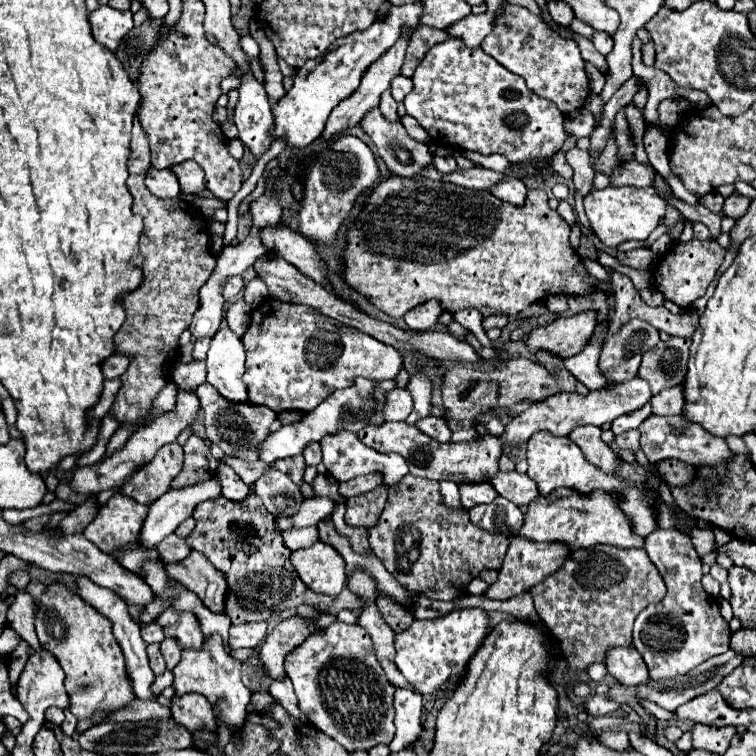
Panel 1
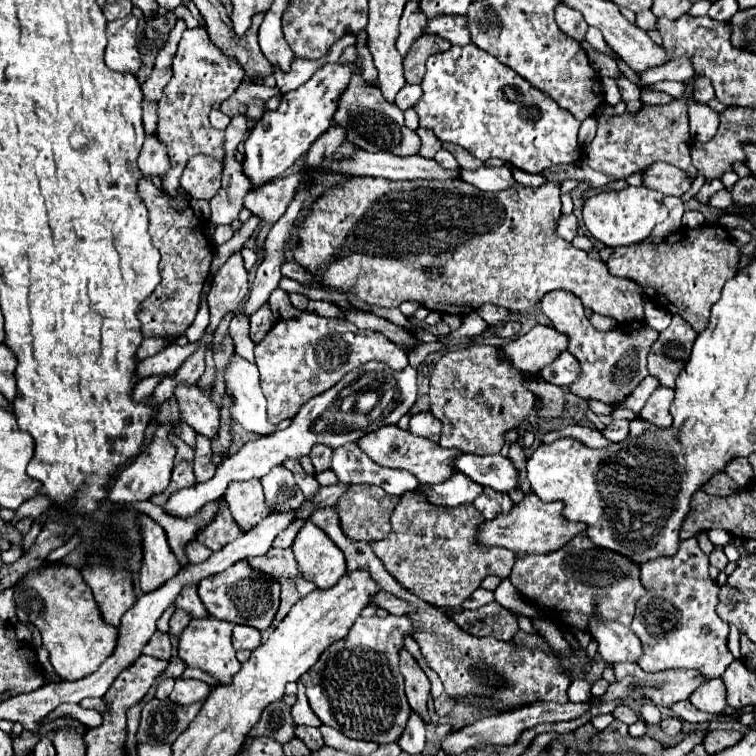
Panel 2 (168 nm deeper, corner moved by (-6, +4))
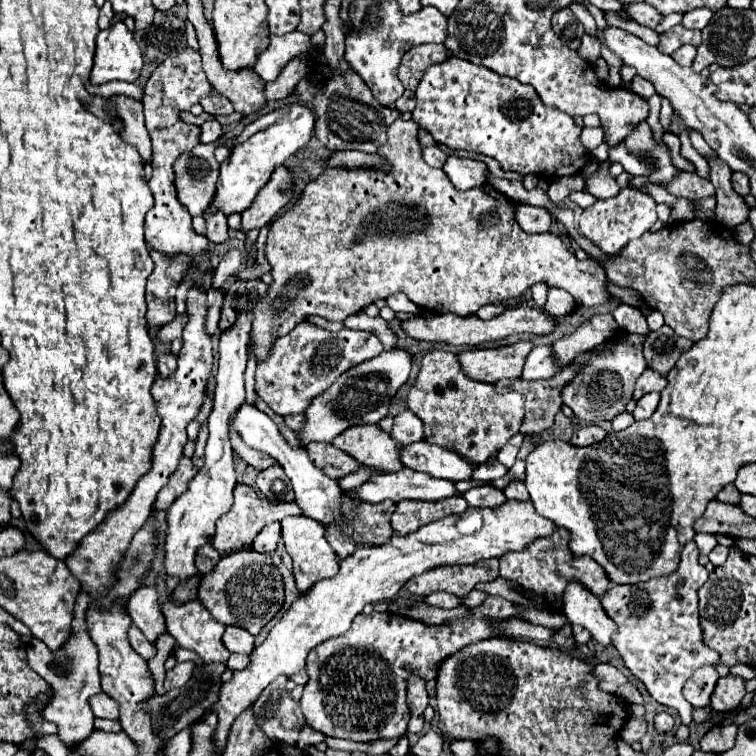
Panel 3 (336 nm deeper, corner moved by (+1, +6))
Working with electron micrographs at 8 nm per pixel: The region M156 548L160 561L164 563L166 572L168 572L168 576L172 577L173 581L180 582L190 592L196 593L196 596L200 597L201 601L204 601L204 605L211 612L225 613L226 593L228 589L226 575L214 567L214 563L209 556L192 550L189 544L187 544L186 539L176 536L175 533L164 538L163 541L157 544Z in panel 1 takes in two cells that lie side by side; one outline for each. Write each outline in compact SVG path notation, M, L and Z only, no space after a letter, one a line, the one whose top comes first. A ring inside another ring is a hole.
M170 534L157 544L158 557L160 561L167 565L169 563L179 563L190 556L192 548L187 544L186 539Z
M192 550L187 559L179 563L165 565L168 576L180 582L190 592L196 593L211 612L225 613L228 583L226 575L218 568L209 556Z

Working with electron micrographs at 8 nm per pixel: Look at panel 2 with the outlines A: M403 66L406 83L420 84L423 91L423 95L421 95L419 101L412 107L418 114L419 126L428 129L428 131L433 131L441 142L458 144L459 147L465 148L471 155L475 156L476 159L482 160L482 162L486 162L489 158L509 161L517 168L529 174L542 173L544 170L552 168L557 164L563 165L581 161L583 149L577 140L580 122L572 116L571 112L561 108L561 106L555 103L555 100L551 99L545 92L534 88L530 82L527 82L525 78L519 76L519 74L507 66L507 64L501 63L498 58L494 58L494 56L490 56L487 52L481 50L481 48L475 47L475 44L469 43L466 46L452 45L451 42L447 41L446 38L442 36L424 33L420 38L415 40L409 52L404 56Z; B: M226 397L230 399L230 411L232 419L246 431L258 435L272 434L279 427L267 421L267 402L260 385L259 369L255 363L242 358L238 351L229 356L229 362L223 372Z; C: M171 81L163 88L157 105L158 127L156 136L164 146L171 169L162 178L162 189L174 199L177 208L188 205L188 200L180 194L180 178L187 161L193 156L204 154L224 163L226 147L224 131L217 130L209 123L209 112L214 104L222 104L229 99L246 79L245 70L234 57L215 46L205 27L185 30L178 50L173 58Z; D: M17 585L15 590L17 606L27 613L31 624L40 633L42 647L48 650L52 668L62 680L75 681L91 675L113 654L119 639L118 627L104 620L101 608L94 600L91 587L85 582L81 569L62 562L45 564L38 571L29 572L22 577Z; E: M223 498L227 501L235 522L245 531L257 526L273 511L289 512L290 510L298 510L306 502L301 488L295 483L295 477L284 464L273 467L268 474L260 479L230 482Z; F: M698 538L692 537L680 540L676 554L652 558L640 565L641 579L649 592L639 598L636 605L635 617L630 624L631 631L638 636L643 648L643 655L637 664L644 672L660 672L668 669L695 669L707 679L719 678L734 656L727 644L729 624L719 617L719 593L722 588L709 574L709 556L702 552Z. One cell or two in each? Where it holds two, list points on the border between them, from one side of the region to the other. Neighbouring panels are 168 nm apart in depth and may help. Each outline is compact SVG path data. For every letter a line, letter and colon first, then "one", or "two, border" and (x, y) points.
A: two, border (451, 44), (444, 51), (438, 51), (426, 60), (424, 74), (420, 83)
B: one
C: one
D: one
E: two, border (260, 479), (265, 502), (273, 510)
F: one

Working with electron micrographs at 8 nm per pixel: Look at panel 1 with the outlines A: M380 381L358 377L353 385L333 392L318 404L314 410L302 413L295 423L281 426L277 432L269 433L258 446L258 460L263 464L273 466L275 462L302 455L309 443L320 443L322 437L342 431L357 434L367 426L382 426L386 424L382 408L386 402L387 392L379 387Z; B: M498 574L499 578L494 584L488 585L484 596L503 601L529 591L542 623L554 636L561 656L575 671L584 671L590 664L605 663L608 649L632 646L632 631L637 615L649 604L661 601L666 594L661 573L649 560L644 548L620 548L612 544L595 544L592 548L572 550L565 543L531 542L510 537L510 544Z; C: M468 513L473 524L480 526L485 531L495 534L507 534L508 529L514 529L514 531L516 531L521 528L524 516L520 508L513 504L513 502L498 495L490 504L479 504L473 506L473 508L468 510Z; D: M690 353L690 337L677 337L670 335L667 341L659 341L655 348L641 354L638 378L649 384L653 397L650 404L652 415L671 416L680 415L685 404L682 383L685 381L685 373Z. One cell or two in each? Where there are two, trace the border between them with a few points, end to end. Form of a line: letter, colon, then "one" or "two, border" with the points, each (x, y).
A: one
B: two, border (572, 550), (564, 558), (560, 567), (527, 590)
C: one
D: two, border (681, 385), (668, 387), (653, 395)

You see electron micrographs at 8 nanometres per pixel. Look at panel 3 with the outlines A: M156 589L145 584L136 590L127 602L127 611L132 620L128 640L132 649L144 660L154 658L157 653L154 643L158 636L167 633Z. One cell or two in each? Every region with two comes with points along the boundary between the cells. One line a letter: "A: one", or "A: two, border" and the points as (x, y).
A: two, border (132, 623), (143, 634), (153, 645)

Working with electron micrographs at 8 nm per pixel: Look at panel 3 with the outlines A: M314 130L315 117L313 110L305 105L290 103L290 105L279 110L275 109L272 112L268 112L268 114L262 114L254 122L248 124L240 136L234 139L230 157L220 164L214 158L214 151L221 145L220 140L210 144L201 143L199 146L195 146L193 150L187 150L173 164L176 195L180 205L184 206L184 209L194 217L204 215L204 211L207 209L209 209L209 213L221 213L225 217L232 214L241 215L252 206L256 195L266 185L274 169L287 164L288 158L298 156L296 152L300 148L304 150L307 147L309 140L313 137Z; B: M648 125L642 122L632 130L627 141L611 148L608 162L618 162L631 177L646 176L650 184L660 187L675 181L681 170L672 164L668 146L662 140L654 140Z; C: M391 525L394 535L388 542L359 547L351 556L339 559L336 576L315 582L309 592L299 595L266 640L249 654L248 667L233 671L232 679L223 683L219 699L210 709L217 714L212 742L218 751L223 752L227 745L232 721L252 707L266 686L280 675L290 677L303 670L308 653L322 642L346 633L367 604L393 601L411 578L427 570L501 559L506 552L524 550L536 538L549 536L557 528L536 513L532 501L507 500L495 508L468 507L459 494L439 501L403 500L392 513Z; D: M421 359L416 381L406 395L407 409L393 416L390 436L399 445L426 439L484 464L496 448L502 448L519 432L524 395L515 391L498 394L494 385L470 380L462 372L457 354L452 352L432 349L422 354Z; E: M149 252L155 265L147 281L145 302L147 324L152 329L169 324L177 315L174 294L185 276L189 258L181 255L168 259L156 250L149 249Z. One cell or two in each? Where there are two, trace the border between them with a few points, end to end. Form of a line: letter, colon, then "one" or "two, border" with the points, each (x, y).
A: two, border (220, 164), (215, 191), (209, 203), (209, 208)
B: one
C: two, border (468, 507), (461, 513), (444, 515), (425, 522), (408, 533), (394, 535)
D: two, border (406, 409), (409, 409), (423, 424), (424, 438)
E: one

